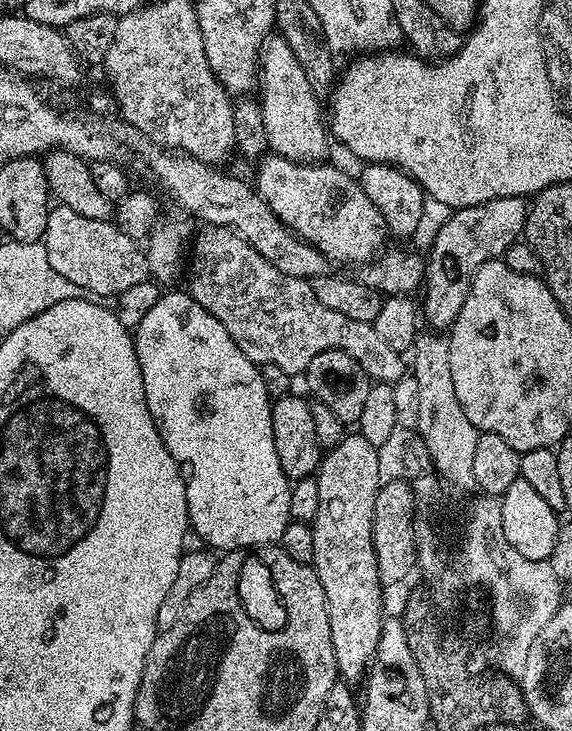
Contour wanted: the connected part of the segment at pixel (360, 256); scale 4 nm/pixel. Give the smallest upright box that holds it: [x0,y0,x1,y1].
[254,153,388,268]

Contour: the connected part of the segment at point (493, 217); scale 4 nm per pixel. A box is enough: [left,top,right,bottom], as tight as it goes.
[425,196,529,302]

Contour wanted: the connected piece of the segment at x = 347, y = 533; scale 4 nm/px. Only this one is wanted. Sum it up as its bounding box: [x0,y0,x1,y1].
[311,434,382,681]

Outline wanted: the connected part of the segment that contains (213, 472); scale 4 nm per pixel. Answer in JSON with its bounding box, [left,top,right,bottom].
[134,290,292,500]

